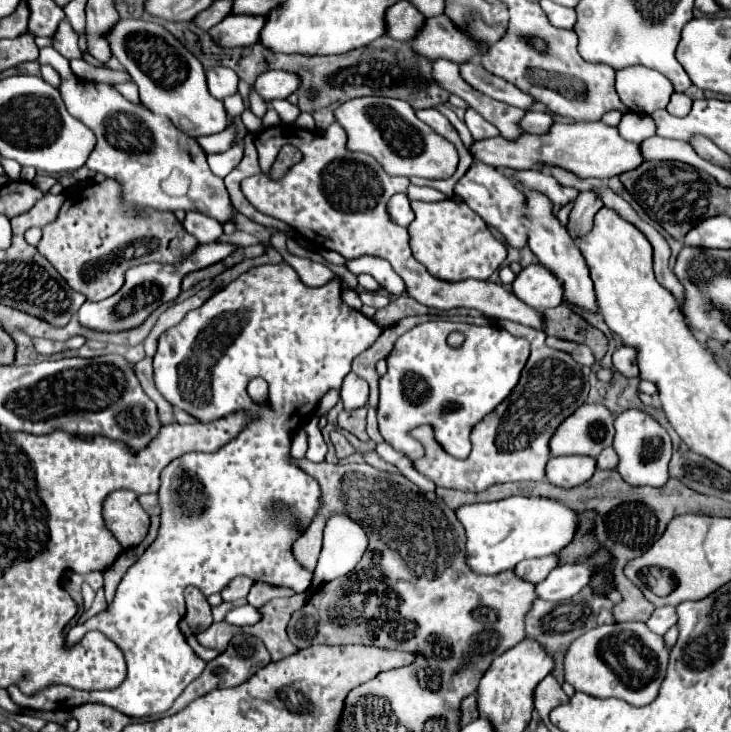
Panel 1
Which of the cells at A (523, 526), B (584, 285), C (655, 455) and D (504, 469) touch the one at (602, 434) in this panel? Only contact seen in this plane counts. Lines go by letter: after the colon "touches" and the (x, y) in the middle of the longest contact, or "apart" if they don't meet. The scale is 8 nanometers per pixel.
A: apart
B: apart
C: touches (614, 430)
D: touches (558, 427)

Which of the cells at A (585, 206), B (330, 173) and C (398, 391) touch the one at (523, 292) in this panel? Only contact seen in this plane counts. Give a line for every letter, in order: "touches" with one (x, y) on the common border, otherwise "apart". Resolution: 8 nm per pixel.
A: apart
B: touches (522, 301)
C: apart

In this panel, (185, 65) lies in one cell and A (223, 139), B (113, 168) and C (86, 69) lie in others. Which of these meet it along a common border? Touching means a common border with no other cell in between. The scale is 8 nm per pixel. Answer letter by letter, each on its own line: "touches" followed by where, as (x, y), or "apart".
A: touches (211, 134)
B: touches (169, 119)
C: touches (128, 74)

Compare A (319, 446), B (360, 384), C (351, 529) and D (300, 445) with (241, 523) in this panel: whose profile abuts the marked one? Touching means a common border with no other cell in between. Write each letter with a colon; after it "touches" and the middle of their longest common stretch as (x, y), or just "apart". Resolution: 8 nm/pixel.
A: touches (308, 421)
B: touches (344, 379)
C: touches (311, 579)
D: touches (291, 440)

